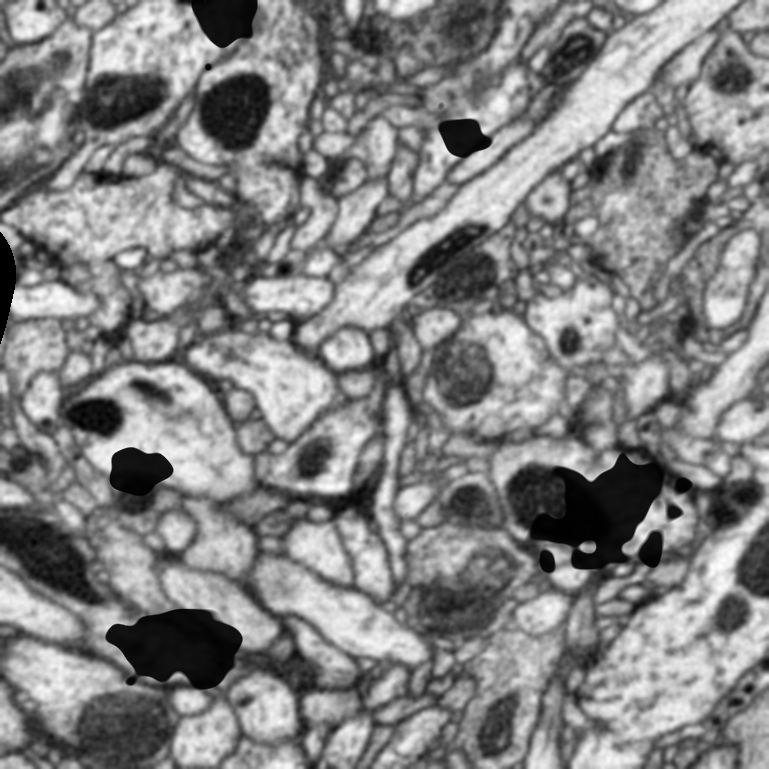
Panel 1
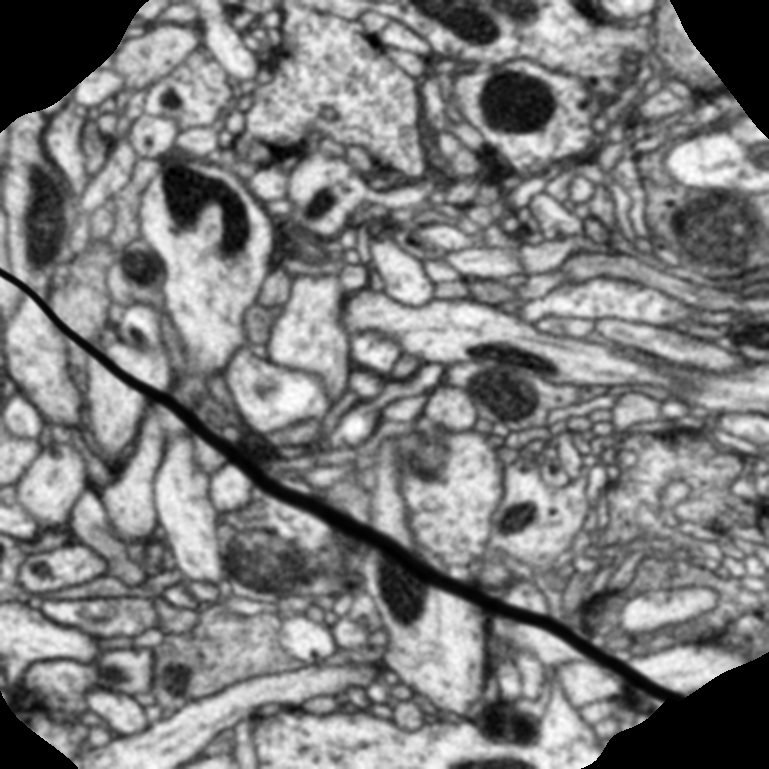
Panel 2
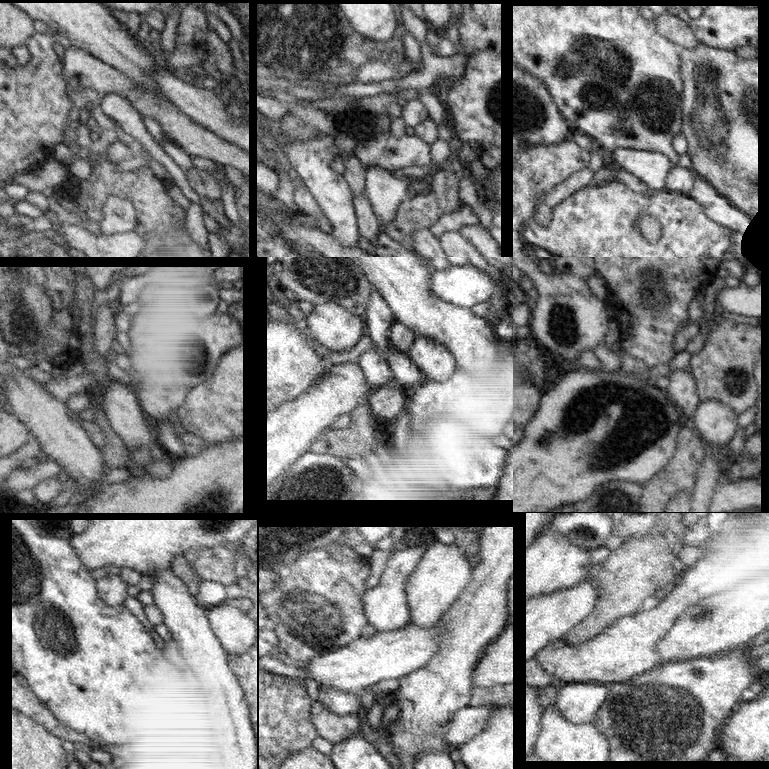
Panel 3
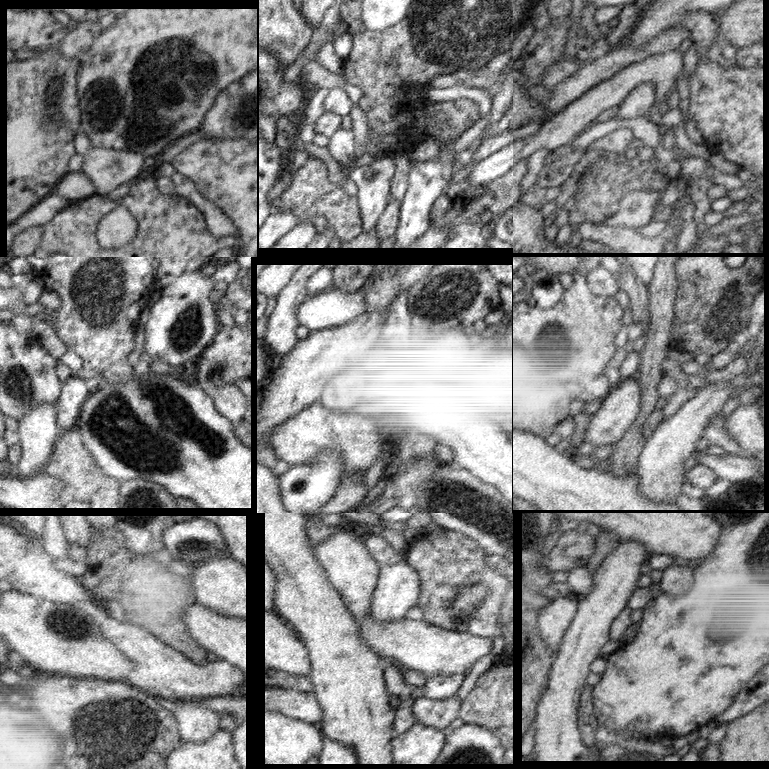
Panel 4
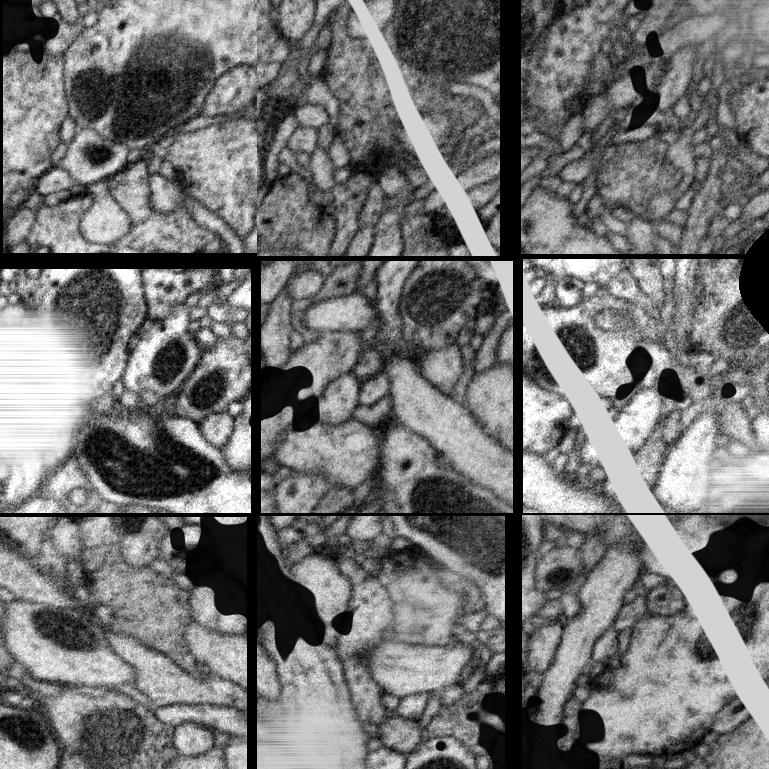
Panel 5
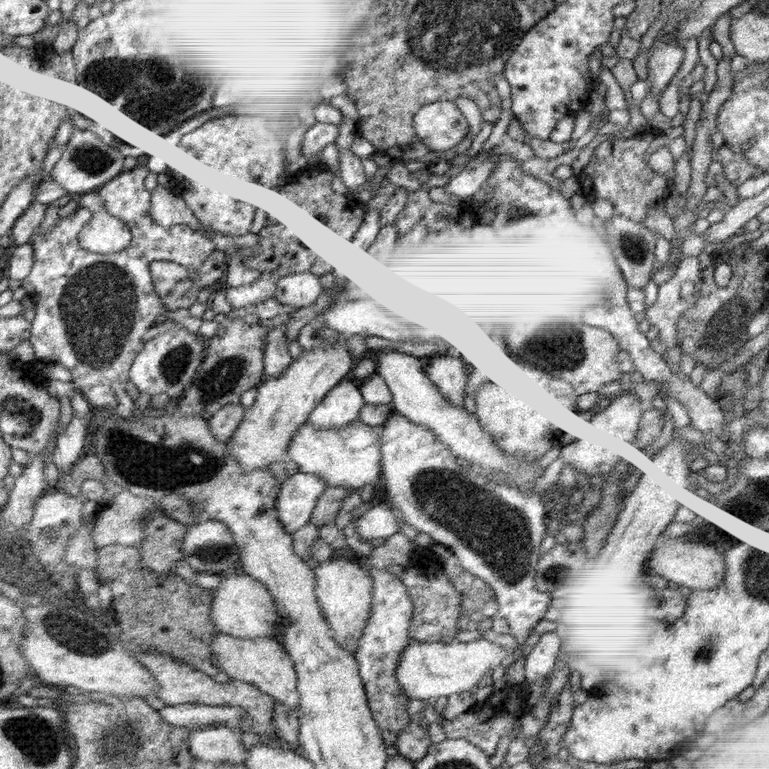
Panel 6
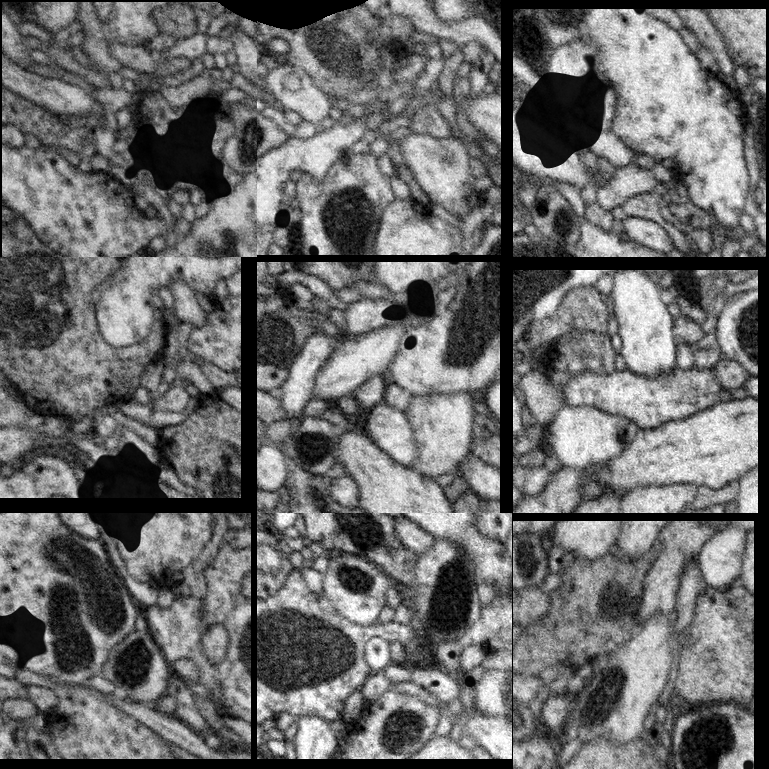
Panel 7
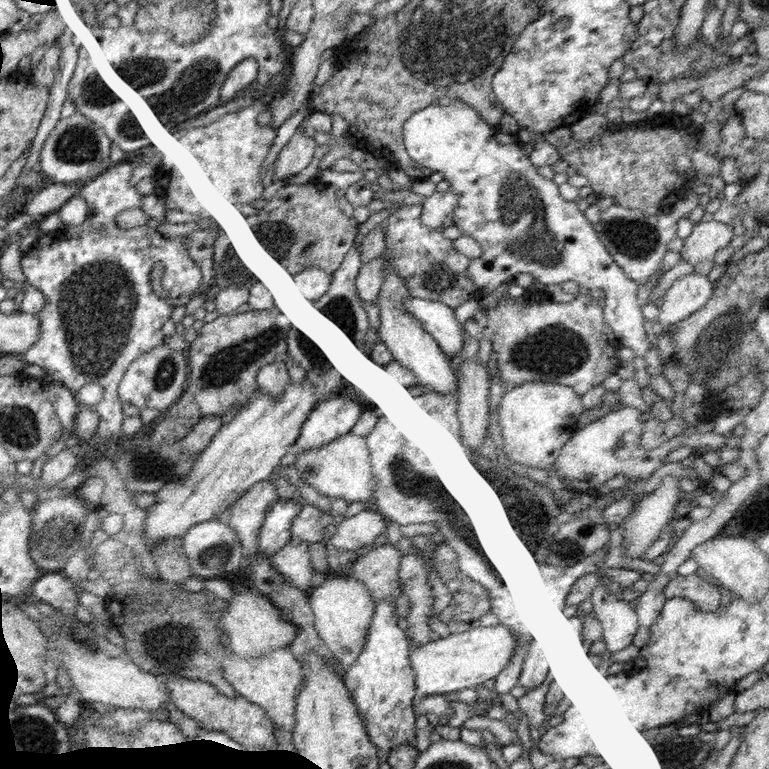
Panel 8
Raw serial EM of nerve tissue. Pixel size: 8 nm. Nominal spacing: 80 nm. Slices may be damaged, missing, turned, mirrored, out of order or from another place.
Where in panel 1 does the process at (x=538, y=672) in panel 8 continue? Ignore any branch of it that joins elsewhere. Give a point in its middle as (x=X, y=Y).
(x=550, y=610)

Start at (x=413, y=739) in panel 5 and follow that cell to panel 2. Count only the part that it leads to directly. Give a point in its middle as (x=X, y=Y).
(x=172, y=620)

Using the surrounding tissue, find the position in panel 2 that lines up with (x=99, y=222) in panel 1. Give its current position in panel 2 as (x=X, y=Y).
(x=339, y=64)

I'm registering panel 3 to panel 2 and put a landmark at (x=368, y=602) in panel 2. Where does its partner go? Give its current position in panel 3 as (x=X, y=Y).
(x=224, y=555)

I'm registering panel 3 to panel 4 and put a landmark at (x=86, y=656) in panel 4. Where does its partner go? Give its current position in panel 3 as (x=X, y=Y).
(x=685, y=645)

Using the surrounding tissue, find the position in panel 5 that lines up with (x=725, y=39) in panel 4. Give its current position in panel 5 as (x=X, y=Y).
(x=754, y=32)

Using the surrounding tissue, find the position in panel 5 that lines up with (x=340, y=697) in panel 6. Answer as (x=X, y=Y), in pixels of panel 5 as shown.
(x=322, y=698)

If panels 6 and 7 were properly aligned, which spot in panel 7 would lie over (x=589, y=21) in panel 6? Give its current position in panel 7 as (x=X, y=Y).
(x=34, y=176)

